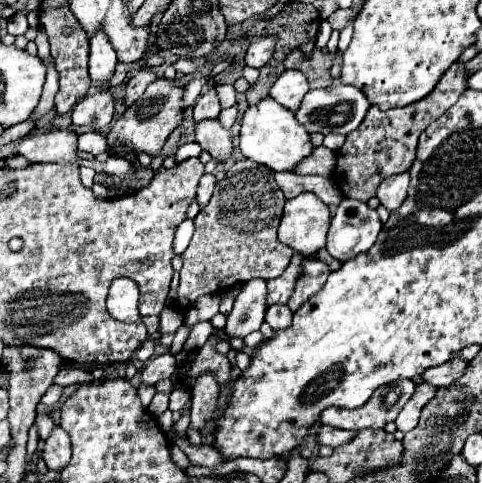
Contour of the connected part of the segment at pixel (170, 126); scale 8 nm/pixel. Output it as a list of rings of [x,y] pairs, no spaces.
[[[164,77],[154,79],[144,95],[126,109],[126,113],[114,123],[112,131],[108,133],[108,143],[110,149],[116,153],[124,151],[134,151],[134,153],[148,153],[154,155],[158,153],[170,133],[182,123],[184,119],[184,105],[182,105],[182,95],[184,95],[184,83],[178,85],[178,81],[168,81]]]

